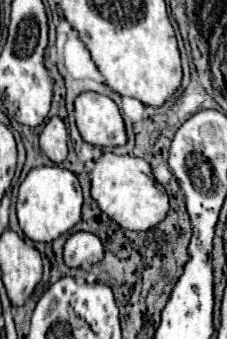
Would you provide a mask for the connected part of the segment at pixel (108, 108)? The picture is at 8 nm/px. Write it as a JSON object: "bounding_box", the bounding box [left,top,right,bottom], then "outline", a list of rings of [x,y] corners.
{"bounding_box":[76,93,126,145],"outline":[[[82,93],[76,103],[76,125],[82,139],[90,145],[126,145],[126,127],[118,105],[100,93]]]}

